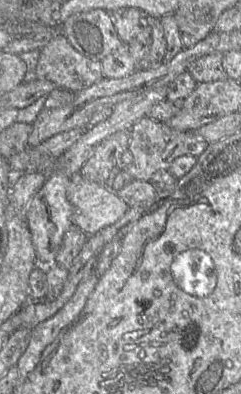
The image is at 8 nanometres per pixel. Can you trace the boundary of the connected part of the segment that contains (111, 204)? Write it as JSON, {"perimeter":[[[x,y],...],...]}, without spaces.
{"perimeter":[[[77,174],[71,177],[67,198],[73,208],[73,224],[92,236],[121,219],[129,206],[116,191]]]}

